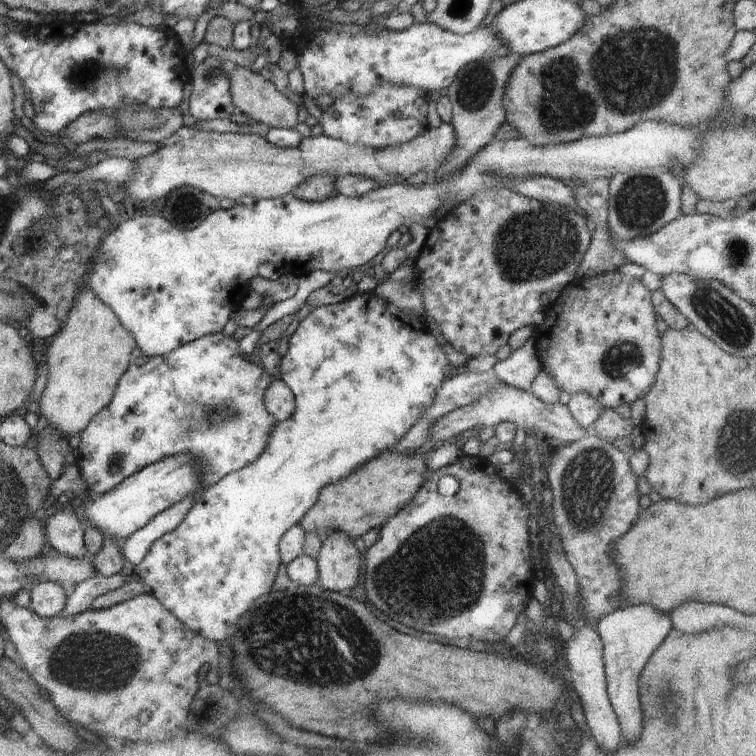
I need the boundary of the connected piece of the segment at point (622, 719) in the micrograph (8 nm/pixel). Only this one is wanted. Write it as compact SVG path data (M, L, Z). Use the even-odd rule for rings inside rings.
M649 605L622 606L605 615L595 623L603 643L603 662L605 667L607 694L614 710L621 738L630 745L638 743L642 736L642 712L639 702L639 677L650 654L662 644L668 636L672 624L668 614L662 613Z

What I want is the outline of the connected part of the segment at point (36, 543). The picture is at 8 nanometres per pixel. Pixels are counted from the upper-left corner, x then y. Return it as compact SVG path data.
M35 518L26 520L20 534L16 536L15 543L5 549L6 558L14 563L36 559L41 555L44 545L45 535L40 523Z

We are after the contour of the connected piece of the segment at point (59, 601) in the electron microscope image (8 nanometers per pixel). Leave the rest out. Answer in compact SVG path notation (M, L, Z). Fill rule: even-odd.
M40 581L31 588L30 610L40 617L55 617L65 608L66 594L60 582Z

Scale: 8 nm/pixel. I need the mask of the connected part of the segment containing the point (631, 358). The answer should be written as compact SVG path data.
M610 271L607 273L597 274L590 278L578 278L573 283L570 283L566 289L563 289L560 296L554 300L552 304L547 305L544 308L544 322L533 329L534 344L536 344L536 356L538 356L541 362L541 368L546 370L554 384L569 392L571 395L576 392L586 392L588 396L592 396L596 402L600 402L604 409L615 409L620 404L629 404L638 400L638 398L644 398L645 394L648 394L654 386L655 374L659 369L659 362L661 357L661 337L656 329L656 313L651 303L651 291L649 291L641 279L625 275L618 271Z

